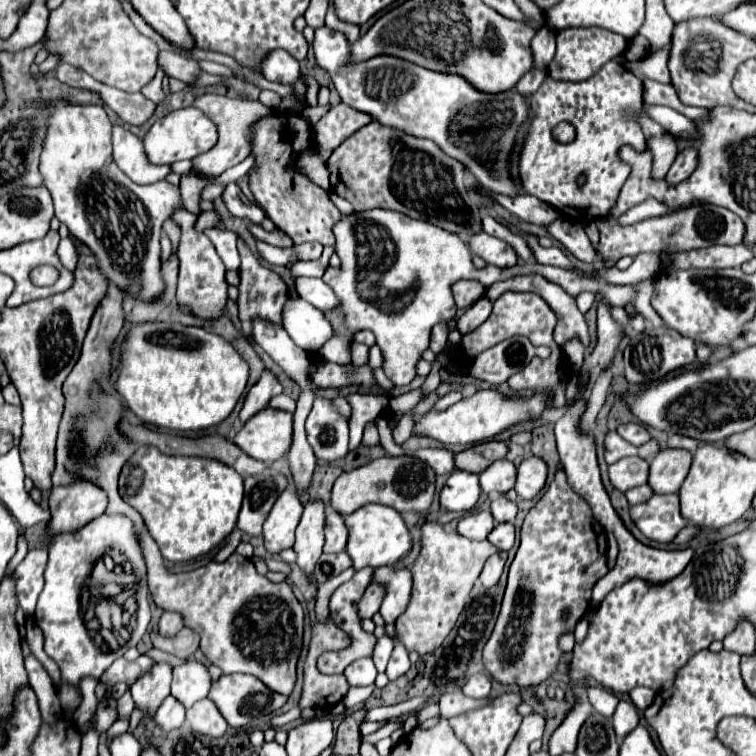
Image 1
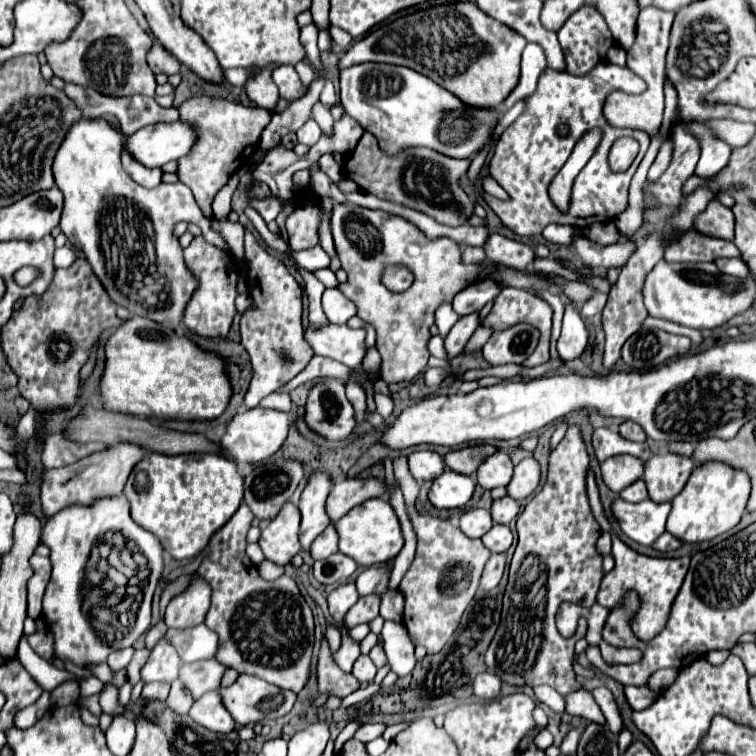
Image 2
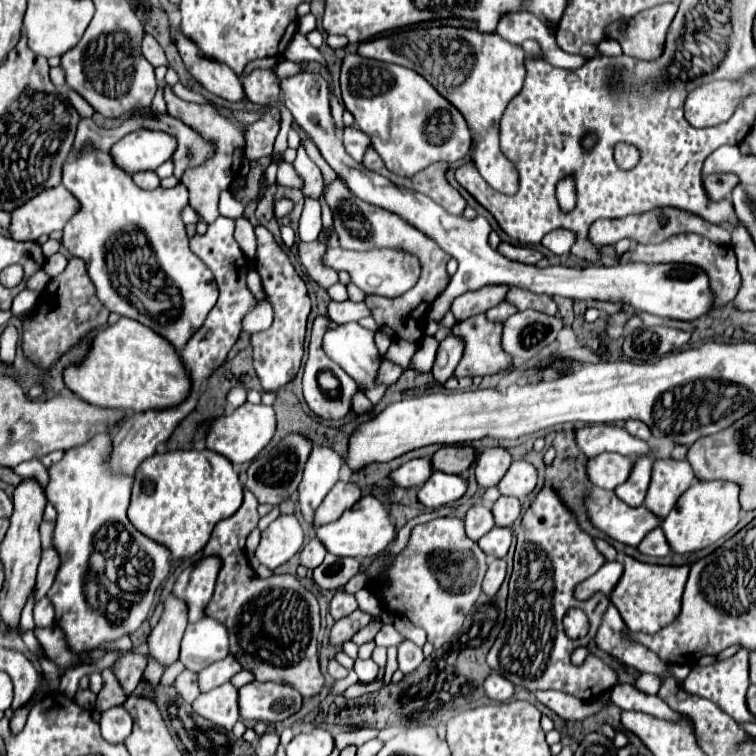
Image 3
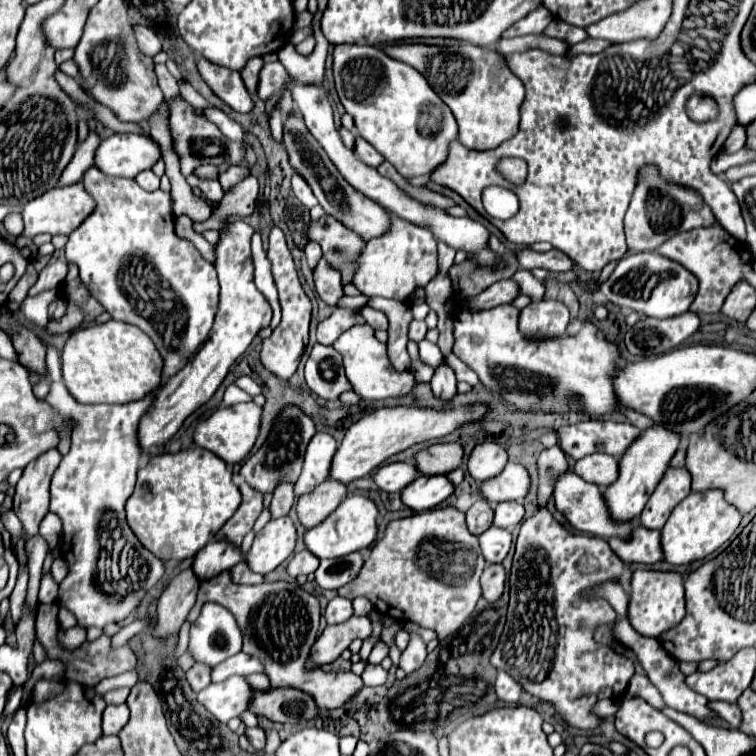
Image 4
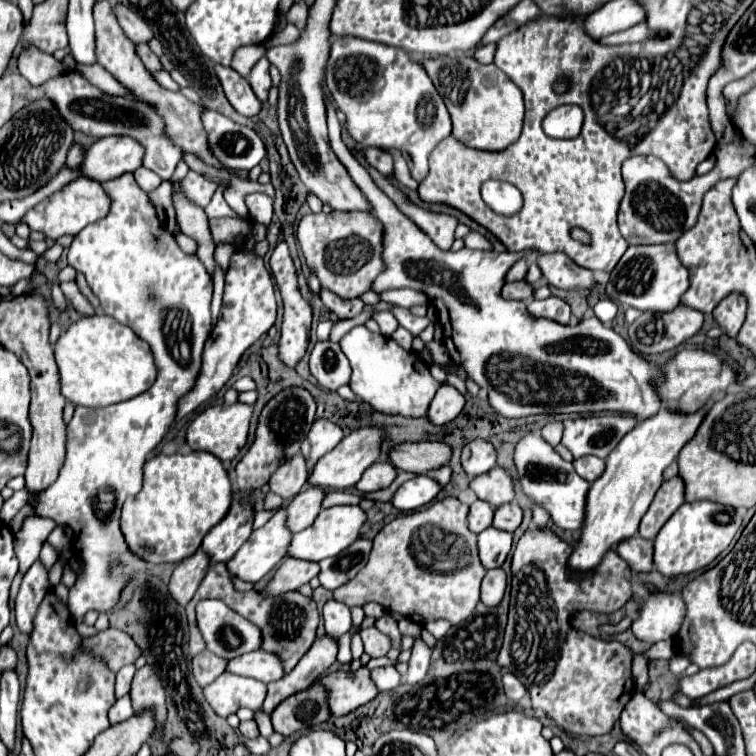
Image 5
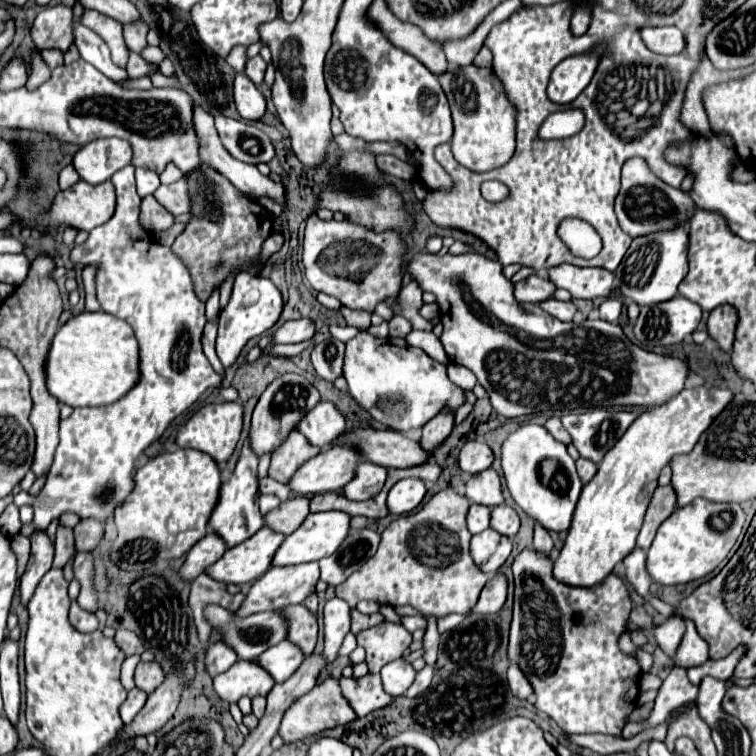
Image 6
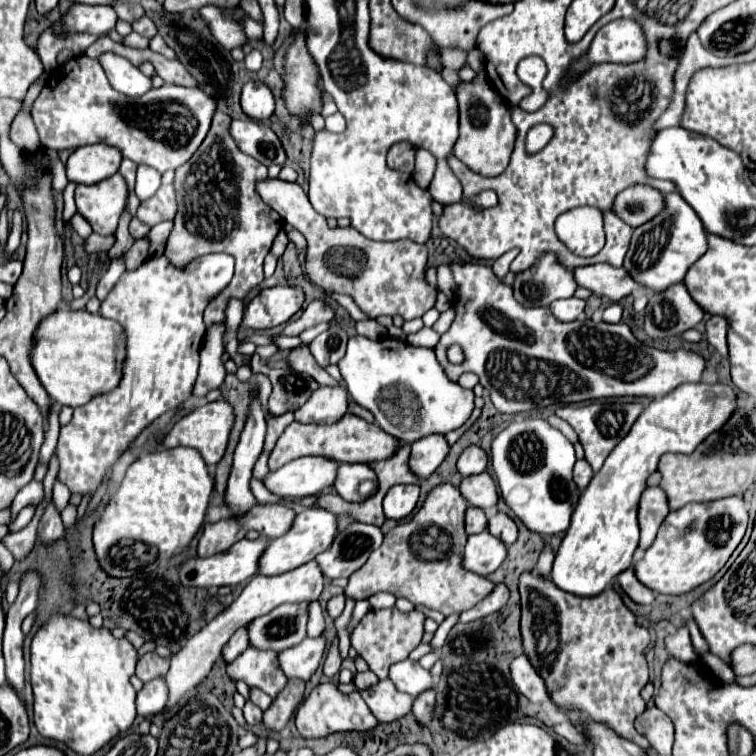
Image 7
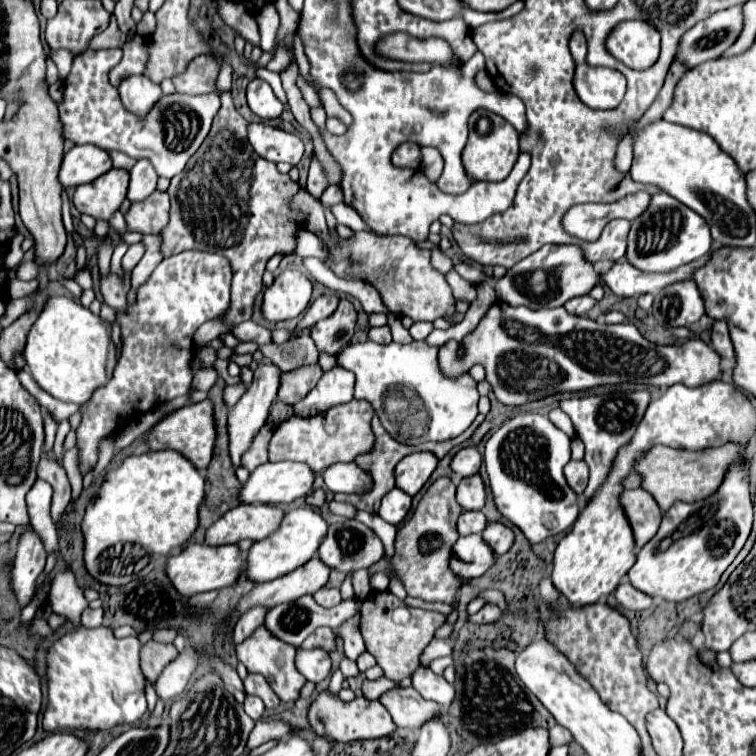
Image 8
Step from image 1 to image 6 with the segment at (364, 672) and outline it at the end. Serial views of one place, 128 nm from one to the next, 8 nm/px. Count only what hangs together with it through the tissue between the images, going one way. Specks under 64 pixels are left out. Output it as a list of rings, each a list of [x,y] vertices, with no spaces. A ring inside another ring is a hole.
[[[398,658],[398,660],[390,662],[390,664],[386,664],[380,670],[380,676],[382,676],[384,690],[390,696],[400,696],[400,694],[404,694],[410,688],[410,684],[414,682],[416,672],[414,672],[414,668],[408,662]]]

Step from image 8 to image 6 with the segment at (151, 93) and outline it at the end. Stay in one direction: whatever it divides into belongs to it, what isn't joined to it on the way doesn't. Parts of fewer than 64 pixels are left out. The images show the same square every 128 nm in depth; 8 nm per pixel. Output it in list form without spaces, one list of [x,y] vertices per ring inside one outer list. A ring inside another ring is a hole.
[[[74,2],[72,12],[74,12],[72,34],[74,34],[74,44],[80,52],[80,58],[86,60],[88,64],[92,64],[94,68],[98,68],[104,76],[108,76],[114,82],[128,80],[126,70],[116,68],[116,64],[110,60],[110,52],[108,52],[108,46],[104,44],[104,40],[100,40],[100,36],[96,32],[92,32],[90,28],[80,24],[80,18],[84,14],[84,6],[80,2]]]

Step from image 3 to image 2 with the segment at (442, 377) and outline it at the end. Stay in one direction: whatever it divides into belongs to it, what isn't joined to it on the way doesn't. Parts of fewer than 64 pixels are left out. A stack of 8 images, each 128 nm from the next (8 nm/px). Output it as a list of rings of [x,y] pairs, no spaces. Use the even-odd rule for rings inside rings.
[[[472,312],[472,314],[468,314],[468,316],[462,316],[462,318],[454,324],[454,328],[450,330],[450,334],[448,334],[446,340],[444,340],[444,346],[446,346],[446,350],[448,350],[448,360],[462,352],[464,344],[468,342],[468,338],[470,338],[470,336],[474,334],[474,330],[480,326],[480,318],[478,318],[478,316],[480,316],[478,312]]]

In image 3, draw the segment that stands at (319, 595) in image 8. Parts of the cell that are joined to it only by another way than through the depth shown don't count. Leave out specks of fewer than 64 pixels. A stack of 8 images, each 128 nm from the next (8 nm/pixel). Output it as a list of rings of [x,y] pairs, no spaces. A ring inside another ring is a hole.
[[[338,590],[329,604],[330,614],[334,616],[336,620],[348,616],[350,612],[354,612],[354,610],[358,608],[356,596],[354,596],[354,594],[348,594],[346,590]]]

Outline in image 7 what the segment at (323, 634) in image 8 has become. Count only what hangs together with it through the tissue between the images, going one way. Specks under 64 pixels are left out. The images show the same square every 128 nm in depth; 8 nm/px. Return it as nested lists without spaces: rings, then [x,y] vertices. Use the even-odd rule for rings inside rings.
[[[312,602],[308,608],[308,636],[316,638],[320,636],[324,630],[324,616],[322,616],[322,608],[318,602]]]

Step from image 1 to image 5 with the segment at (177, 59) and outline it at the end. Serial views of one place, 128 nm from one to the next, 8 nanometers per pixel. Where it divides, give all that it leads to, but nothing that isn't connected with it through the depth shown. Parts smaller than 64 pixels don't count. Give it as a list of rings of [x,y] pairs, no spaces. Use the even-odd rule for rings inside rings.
[[[118,4],[114,8],[116,8],[116,16],[118,16],[118,22],[120,22],[122,30],[126,32],[126,36],[134,44],[148,44],[154,38],[150,26],[138,14],[134,14],[130,8],[126,8],[122,4]]]

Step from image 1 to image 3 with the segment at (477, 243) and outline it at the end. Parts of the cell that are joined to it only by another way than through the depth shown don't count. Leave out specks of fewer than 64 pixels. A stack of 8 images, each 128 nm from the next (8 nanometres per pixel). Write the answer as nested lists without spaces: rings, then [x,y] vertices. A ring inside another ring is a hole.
[[[500,242],[498,246],[498,252],[510,260],[516,260],[516,262],[524,262],[524,264],[536,264],[544,254],[534,250],[534,248],[526,248],[526,246],[512,246],[508,242]]]

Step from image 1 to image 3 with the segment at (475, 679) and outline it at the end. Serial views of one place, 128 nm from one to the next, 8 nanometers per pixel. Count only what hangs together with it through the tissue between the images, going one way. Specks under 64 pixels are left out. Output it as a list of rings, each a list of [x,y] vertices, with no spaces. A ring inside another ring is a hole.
[[[492,672],[486,680],[484,680],[484,692],[490,700],[496,700],[496,702],[506,702],[512,698],[514,694],[514,686],[504,680],[504,676]]]

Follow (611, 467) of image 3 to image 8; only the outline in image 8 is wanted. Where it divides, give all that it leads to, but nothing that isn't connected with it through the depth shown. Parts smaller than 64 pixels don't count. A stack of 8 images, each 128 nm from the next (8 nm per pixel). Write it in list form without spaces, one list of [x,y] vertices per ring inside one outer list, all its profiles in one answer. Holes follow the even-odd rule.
[[[570,460],[564,468],[564,476],[566,476],[570,488],[574,492],[578,492],[578,496],[582,496],[584,490],[586,490],[586,484],[588,484],[588,466],[586,466],[586,462],[584,460],[582,462]]]

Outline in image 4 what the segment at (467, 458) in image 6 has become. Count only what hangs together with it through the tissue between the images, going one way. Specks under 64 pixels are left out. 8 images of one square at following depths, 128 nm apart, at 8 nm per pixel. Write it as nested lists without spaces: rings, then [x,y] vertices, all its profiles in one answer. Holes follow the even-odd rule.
[[[482,442],[478,444],[468,458],[468,472],[474,480],[484,482],[498,476],[508,462],[508,454],[502,444]]]

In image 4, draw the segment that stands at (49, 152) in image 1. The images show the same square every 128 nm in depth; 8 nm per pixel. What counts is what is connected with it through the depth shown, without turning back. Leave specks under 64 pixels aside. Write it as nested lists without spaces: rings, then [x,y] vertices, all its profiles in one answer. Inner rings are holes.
[[[96,166],[84,172],[82,184],[84,190],[94,198],[96,208],[68,236],[66,260],[80,268],[82,282],[112,318],[134,324],[152,338],[164,358],[164,378],[170,378],[190,360],[194,350],[206,340],[212,328],[220,292],[216,270],[208,260],[202,258],[192,242],[176,234],[170,192],[146,192],[134,180],[106,176]]]

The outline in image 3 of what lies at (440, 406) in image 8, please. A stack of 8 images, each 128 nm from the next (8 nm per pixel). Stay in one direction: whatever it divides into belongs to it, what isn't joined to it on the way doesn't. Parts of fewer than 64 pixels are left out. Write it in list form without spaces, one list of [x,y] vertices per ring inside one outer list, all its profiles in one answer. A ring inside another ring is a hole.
[[[348,322],[348,324],[342,324],[334,330],[328,330],[324,334],[322,348],[330,360],[334,360],[346,374],[350,374],[360,386],[366,388],[366,396],[374,406],[382,400],[386,386],[374,386],[374,376],[376,376],[378,366],[380,366],[380,354],[378,354],[376,344],[374,344],[374,332],[362,328],[358,322]]]

